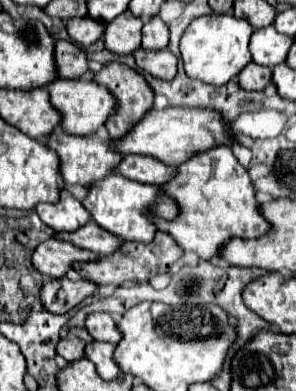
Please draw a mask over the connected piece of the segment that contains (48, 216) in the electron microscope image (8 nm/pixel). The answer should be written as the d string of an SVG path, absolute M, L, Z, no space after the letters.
M62 188L56 204L40 204L34 210L40 220L56 232L72 232L90 220L88 210L66 188Z

